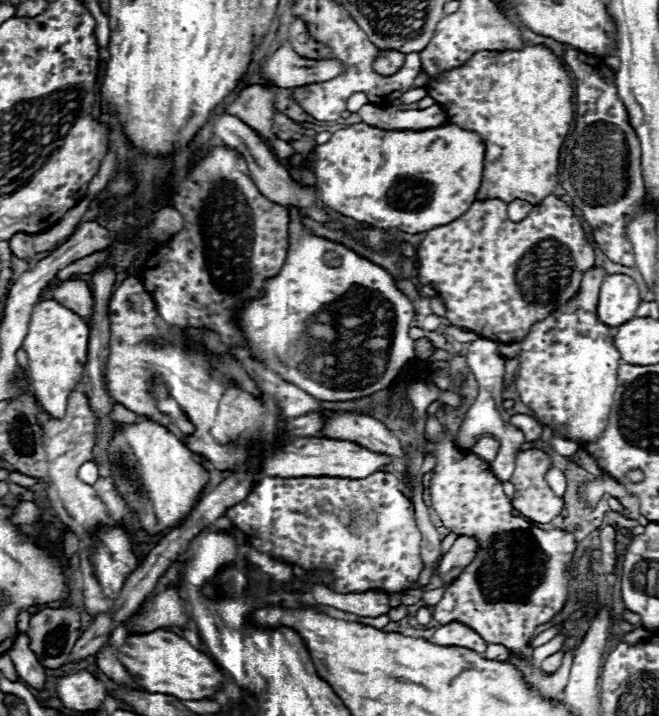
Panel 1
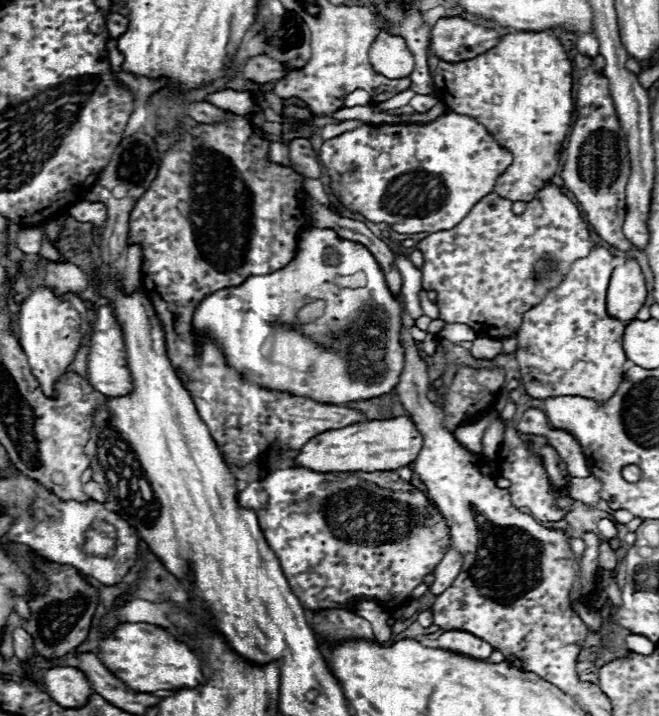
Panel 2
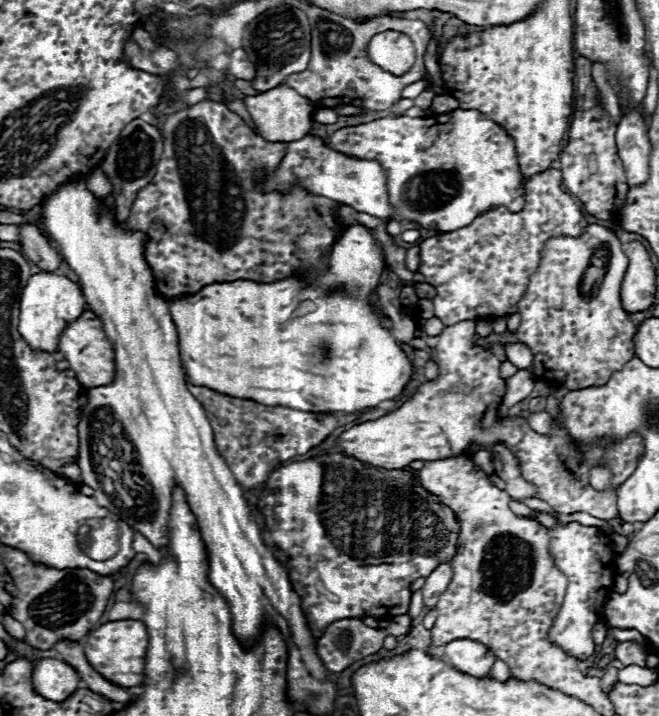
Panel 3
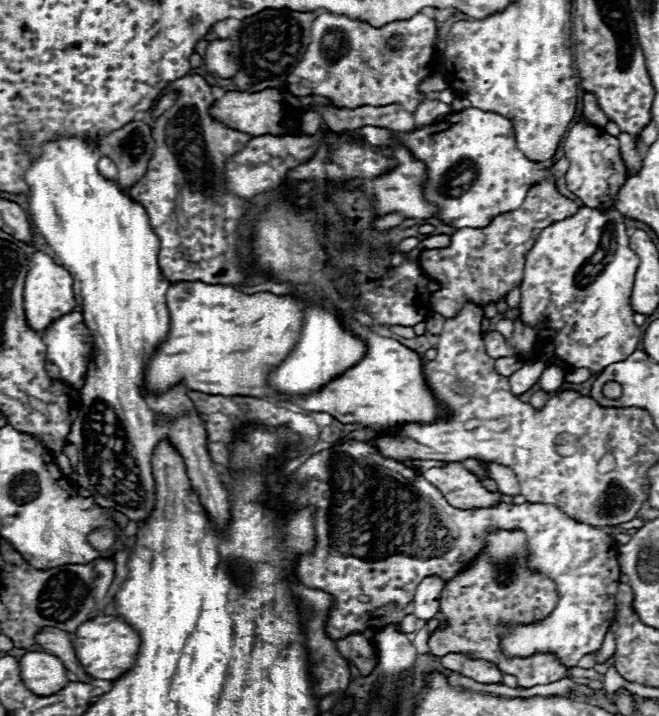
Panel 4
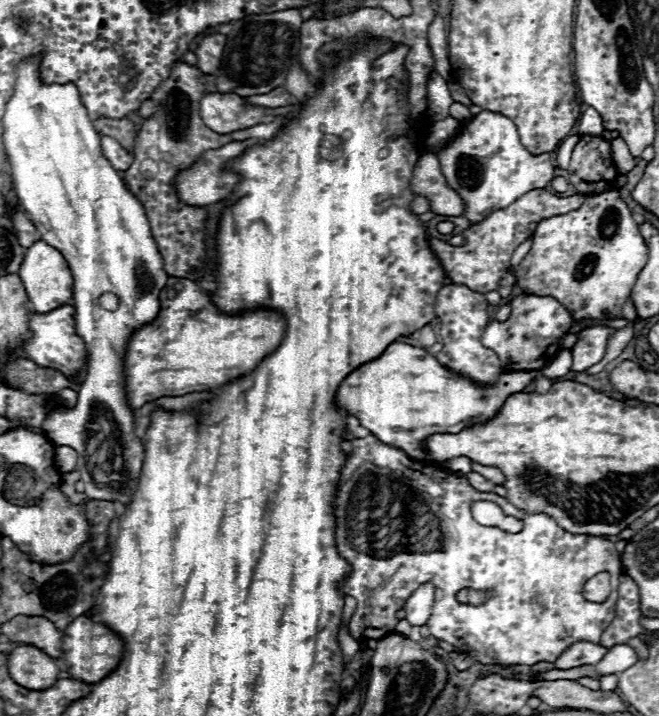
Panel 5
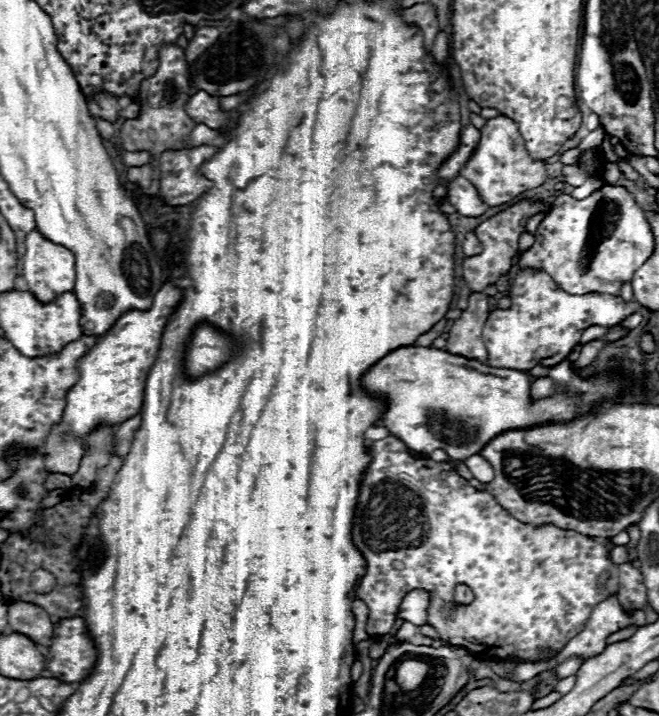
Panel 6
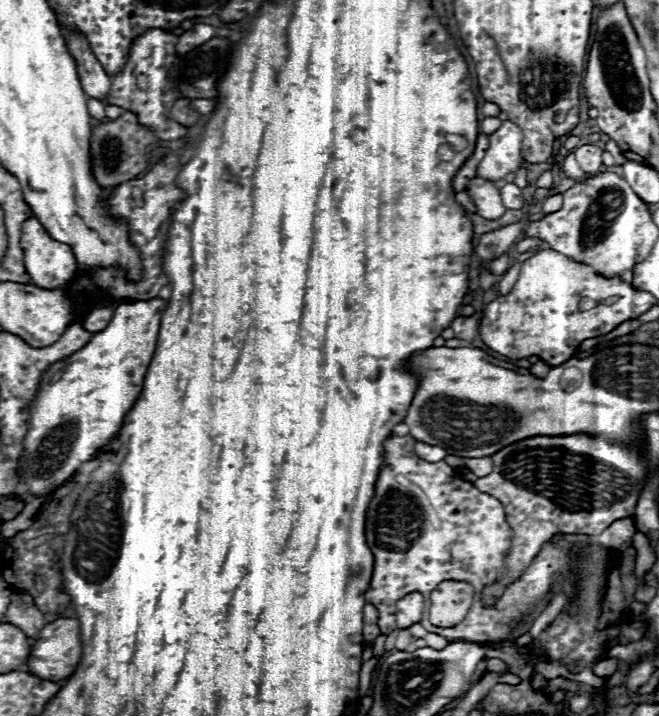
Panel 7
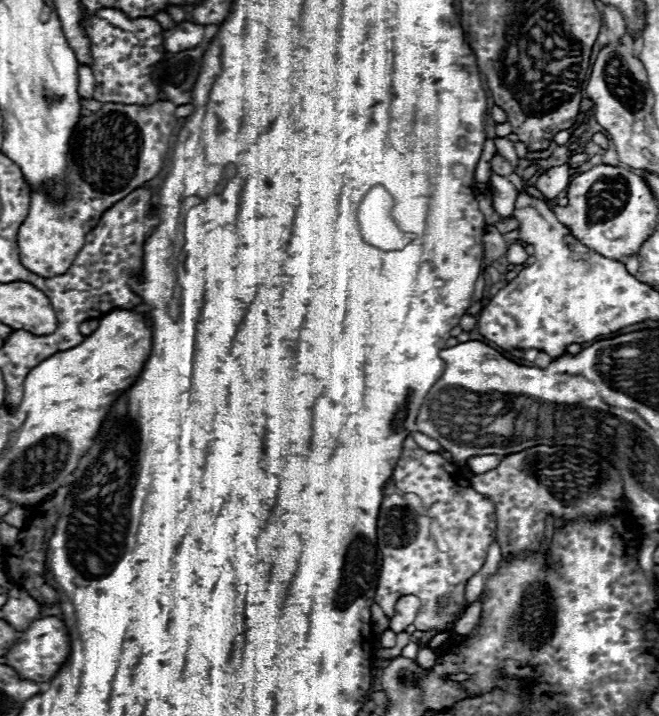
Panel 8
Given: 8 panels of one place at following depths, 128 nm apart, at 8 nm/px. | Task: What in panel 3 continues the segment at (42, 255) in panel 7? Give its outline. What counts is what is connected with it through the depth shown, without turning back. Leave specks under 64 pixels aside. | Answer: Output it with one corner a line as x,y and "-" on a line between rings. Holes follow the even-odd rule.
40,272
28,280
28,284
22,292
18,332
34,352
54,354
58,350
58,340
60,340
64,328
68,324
72,324
76,318
80,318
84,310
86,310
86,300
84,300
78,284
70,282
66,276

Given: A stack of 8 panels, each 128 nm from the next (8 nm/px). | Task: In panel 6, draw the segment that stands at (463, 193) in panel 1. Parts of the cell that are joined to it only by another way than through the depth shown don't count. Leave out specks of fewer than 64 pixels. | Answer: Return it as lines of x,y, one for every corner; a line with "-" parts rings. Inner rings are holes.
496,116
486,120
486,124
480,128
480,142
472,152
470,160
460,170
460,176
464,176
476,188
480,200
490,208
512,202
522,192
532,190
548,180
546,162
530,158
528,150
524,148
516,122
506,116

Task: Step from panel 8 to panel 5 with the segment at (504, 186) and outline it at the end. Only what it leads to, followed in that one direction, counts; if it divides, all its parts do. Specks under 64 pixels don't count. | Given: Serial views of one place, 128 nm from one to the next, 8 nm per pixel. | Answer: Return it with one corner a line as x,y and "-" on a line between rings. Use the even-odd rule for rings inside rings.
420,152
420,160
414,166
410,190
414,196
424,196
430,202
430,212
440,216
460,216
464,210
458,194
446,186
440,172
438,158
430,152

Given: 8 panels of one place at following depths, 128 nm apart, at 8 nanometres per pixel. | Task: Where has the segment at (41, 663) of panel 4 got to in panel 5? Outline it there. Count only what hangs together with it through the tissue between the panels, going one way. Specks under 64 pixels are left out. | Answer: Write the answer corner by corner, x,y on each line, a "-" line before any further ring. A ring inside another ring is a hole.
20,644
8,654
8,672
16,684
28,690
46,690
60,678
56,660
28,644

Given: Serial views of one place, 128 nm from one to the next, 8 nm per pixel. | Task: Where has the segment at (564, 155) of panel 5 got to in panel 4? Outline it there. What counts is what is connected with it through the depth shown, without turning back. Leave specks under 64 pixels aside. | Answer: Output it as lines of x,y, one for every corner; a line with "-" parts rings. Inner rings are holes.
560,158
556,164
552,164
548,168
548,178
534,184
522,206
518,210
512,210
512,212
506,212
506,214
500,214
498,218
494,218
488,226
484,228
462,228
462,230
456,230
452,236
450,236
450,246
446,248
432,248
432,250
422,250
420,252
420,268
422,272
440,284
440,290
436,290
432,296
430,296
430,308
438,314
442,314
444,318
454,318
458,314
458,310
466,304
466,302
474,302
476,306
482,306
486,308
488,304
498,304
502,298
506,298
510,294
510,290
514,286
518,286
524,278
524,266
526,266
526,256
528,252
532,250
532,246
536,244
538,240
538,234
554,224
554,222
560,222
560,220
566,220
570,216
574,216
580,206
571,199
562,196
558,192
558,180
566,174
568,170
568,160
566,158

